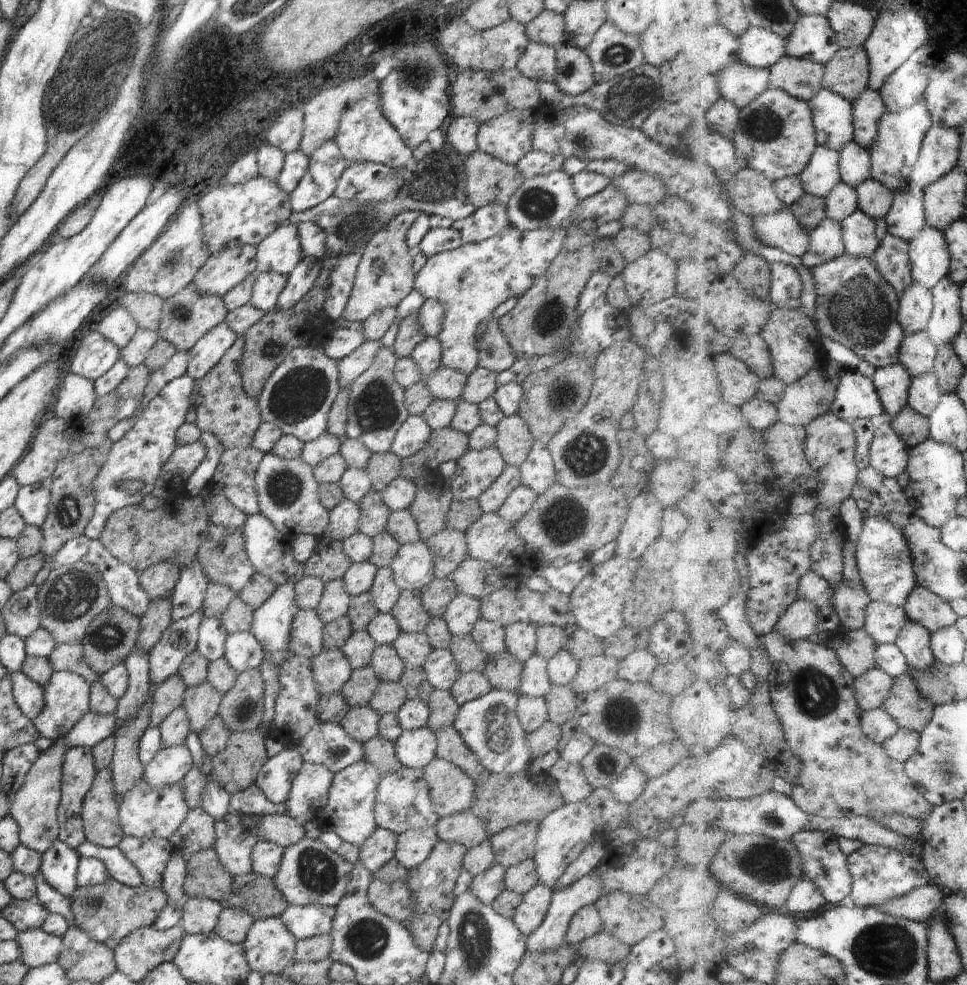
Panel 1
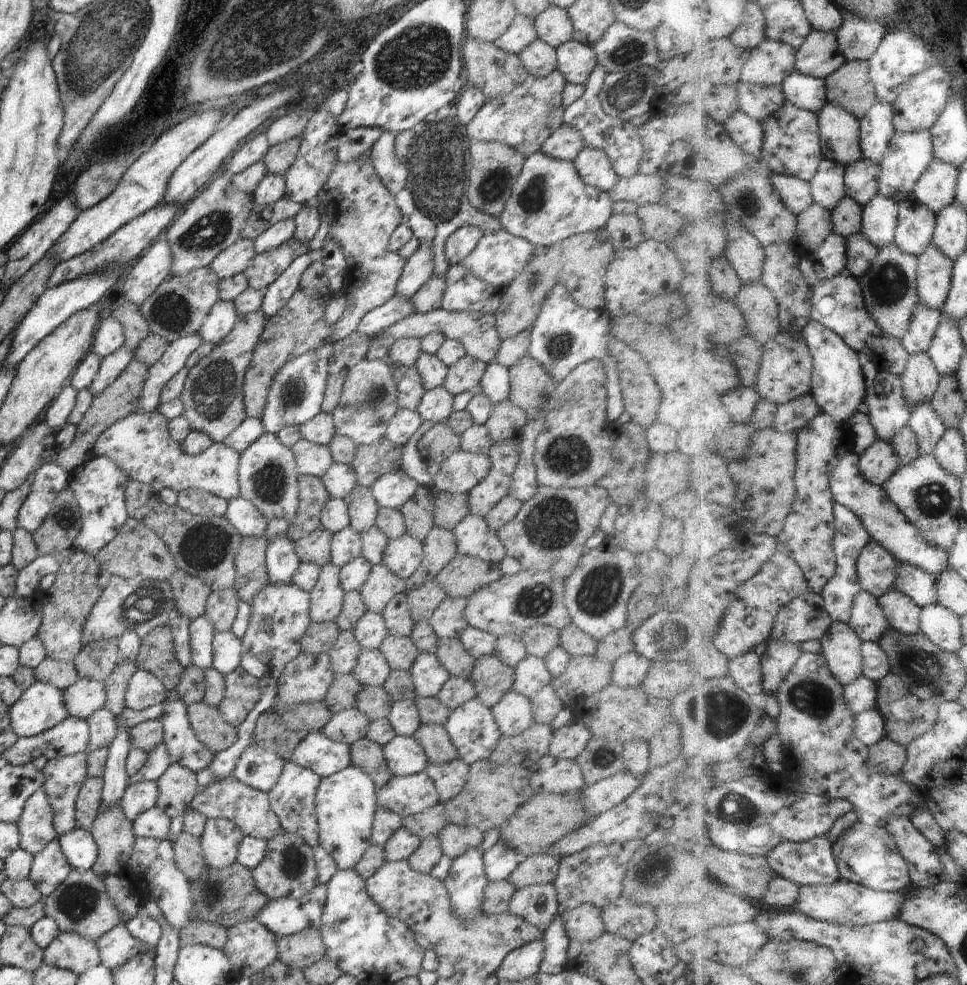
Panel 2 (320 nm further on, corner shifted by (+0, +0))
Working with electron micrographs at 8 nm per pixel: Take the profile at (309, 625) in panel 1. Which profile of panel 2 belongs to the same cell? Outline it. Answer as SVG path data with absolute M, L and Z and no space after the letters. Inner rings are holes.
M266 583L266 586L254 595L250 604L249 625L240 633L242 652L253 654L267 664L272 670L286 667L289 662L301 653L300 638L307 632L309 617L309 593L292 583Z

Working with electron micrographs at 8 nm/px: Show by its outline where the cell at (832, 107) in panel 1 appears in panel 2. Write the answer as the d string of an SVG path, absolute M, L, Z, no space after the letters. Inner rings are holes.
M830 104L826 112L820 116L822 120L821 142L823 155L830 160L836 160L844 166L858 162L864 158L862 146L860 146L860 120L840 108Z

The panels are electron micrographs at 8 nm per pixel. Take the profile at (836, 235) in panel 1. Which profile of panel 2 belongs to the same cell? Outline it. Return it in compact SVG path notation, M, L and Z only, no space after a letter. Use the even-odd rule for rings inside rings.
M832 234L828 242L818 250L818 262L822 268L816 268L822 280L844 274L848 268L848 240L845 236Z

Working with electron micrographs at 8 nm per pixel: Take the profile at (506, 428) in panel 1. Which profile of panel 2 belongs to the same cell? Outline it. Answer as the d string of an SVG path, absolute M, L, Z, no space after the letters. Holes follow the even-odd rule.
M510 399L493 403L493 409L485 422L494 445L514 445L517 449L522 440L521 430L528 422L526 413Z

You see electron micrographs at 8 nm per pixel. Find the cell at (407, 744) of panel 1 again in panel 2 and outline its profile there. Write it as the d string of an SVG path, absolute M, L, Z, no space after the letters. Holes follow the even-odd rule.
M396 735L383 746L384 758L394 777L407 777L425 770L429 763L423 748L412 738Z

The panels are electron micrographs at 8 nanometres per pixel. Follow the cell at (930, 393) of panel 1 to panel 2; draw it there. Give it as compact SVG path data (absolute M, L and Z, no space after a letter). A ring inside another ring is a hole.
M932 403L921 405L919 408L920 410L912 411L910 426L917 432L921 444L921 456L935 456L938 445L945 438L949 428Z

